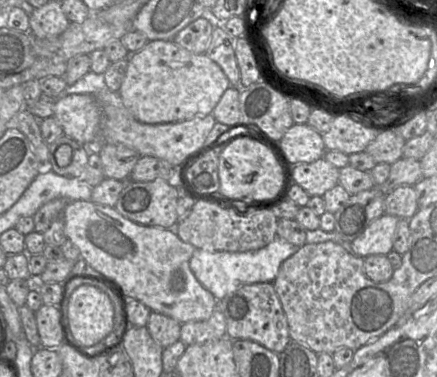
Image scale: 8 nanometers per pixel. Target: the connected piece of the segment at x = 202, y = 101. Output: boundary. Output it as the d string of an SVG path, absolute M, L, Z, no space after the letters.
M153 40L129 55L118 93L136 120L145 124L161 124L212 114L230 85L221 67L206 54L194 54L171 40Z

